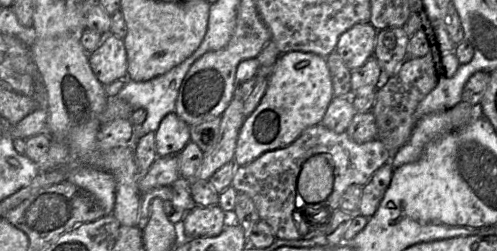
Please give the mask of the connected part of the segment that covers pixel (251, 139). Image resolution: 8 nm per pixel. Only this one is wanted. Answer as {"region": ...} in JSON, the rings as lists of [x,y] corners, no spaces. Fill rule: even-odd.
{"region":[[[301,51],[281,54],[274,65],[263,98],[256,109],[244,119],[233,161],[237,166],[244,166],[267,151],[291,144],[305,129],[322,123],[333,98],[331,74],[324,57]]]}

